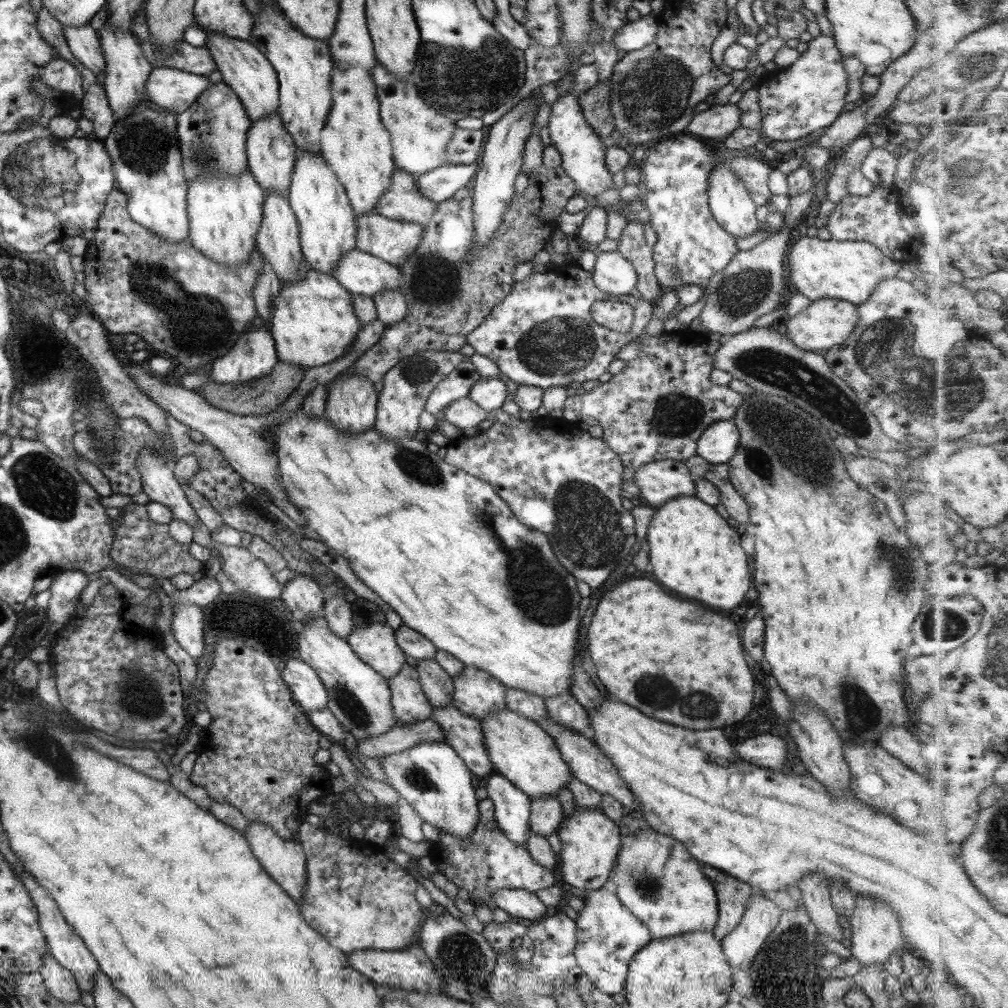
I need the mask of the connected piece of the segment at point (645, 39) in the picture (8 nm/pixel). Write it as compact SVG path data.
M655 15L641 16L639 20L629 21L616 32L613 43L625 54L630 51L646 48L655 41L659 24Z

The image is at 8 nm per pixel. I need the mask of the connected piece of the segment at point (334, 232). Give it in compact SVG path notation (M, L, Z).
M302 150L297 155L287 199L299 224L301 251L303 258L308 263L308 267L314 271L332 276L332 271L338 265L339 258L342 258L343 254L357 248L357 215L350 206L346 189L320 154L312 154Z

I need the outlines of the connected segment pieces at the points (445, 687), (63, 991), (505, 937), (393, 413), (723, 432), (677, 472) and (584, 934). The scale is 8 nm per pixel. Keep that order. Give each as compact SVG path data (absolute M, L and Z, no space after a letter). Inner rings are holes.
M418 660L416 670L419 681L432 706L453 705L454 689L453 678L436 662L432 660Z
M49 952L44 956L44 965L41 966L39 973L43 976L46 988L54 998L67 1003L80 1002L81 989L77 985L75 976Z
M511 919L504 923L497 923L496 921L491 921L490 923L485 924L482 935L484 935L486 941L491 943L491 947L495 950L496 954L508 952L512 957L516 958L516 956L513 956L510 944L515 938L524 937L527 934L527 931L527 923Z
M422 351L404 357L383 376L384 389L379 393L375 429L387 440L413 438L418 432L418 419L425 410L426 401L439 382L442 382L463 360L460 352Z
M732 419L706 427L697 442L697 454L711 464L726 464L735 457L741 434Z
M662 460L642 465L635 474L636 484L653 508L683 494L695 496L695 480L685 461Z
M599 889L585 892L581 898L585 907L576 920L577 943L574 949L578 966L598 990L610 996L620 994L625 989L631 959L653 939L649 928L614 893Z

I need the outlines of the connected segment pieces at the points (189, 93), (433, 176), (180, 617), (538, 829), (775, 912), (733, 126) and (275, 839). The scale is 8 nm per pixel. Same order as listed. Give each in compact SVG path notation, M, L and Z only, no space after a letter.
M154 67L147 80L147 100L161 110L180 114L192 106L210 85L208 77Z
M479 162L442 165L426 174L416 176L420 192L437 203L452 199L460 188L471 187Z
M177 602L174 604L172 632L176 642L192 658L202 658L204 654L204 621L202 609L195 604Z
M554 796L532 798L530 805L530 826L534 834L548 837L559 830L563 810L560 801Z
M760 892L746 903L747 909L739 925L721 940L724 954L732 970L750 972L753 961L766 939L779 923L782 910Z
M725 103L696 113L689 122L687 129L692 134L697 134L706 139L723 140L741 126L741 116L742 113L738 105Z
M252 823L244 830L245 839L249 842L253 855L260 861L264 870L271 878L288 894L291 899L298 904L299 899L303 898L306 891L306 853L303 846L297 839L282 840L273 828L262 825L261 823Z

